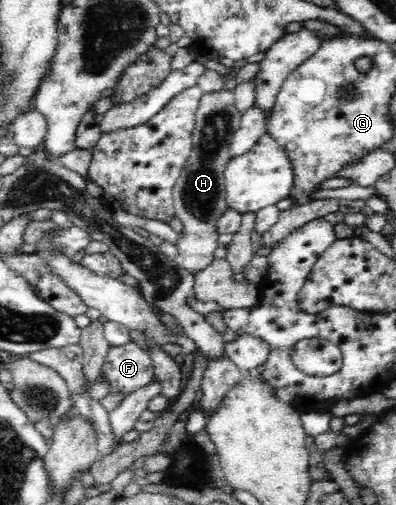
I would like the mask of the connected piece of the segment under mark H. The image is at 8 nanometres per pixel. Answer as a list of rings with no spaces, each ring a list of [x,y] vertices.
[[[234,90],[203,93],[195,114],[195,130],[192,134],[193,151],[181,176],[172,188],[177,219],[183,223],[175,246],[175,263],[195,276],[205,270],[215,258],[213,252],[219,246],[216,231],[217,219],[227,210],[224,170],[229,155],[233,133],[240,127],[242,114],[235,106]]]

